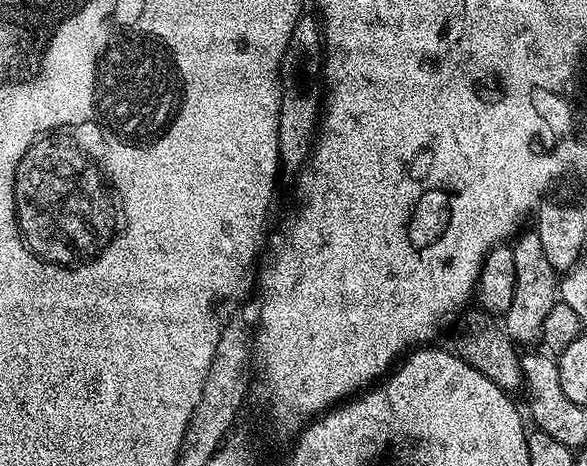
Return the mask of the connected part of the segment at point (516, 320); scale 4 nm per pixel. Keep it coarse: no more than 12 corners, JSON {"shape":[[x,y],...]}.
{"shape":[[535,229],[511,244],[514,301],[502,326],[517,345],[542,340],[558,272]]}

